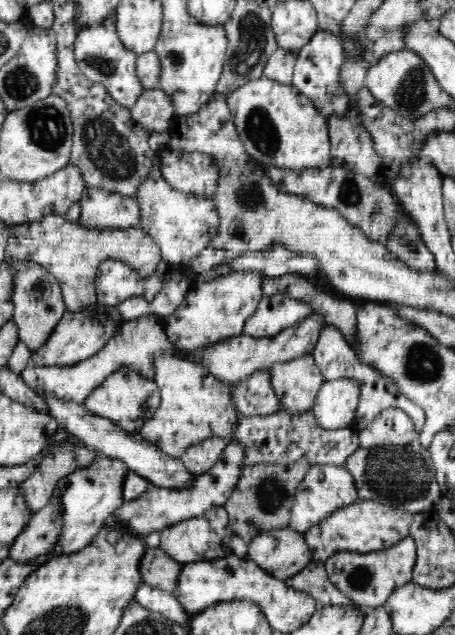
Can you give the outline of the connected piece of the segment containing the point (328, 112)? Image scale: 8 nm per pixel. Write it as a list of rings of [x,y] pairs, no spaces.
[[[316,30],[316,34],[310,38],[302,50],[298,50],[293,68],[294,85],[324,117],[346,116],[350,108],[352,96],[344,91],[341,84],[340,68],[344,62],[343,48],[340,36],[336,36],[327,30]]]

